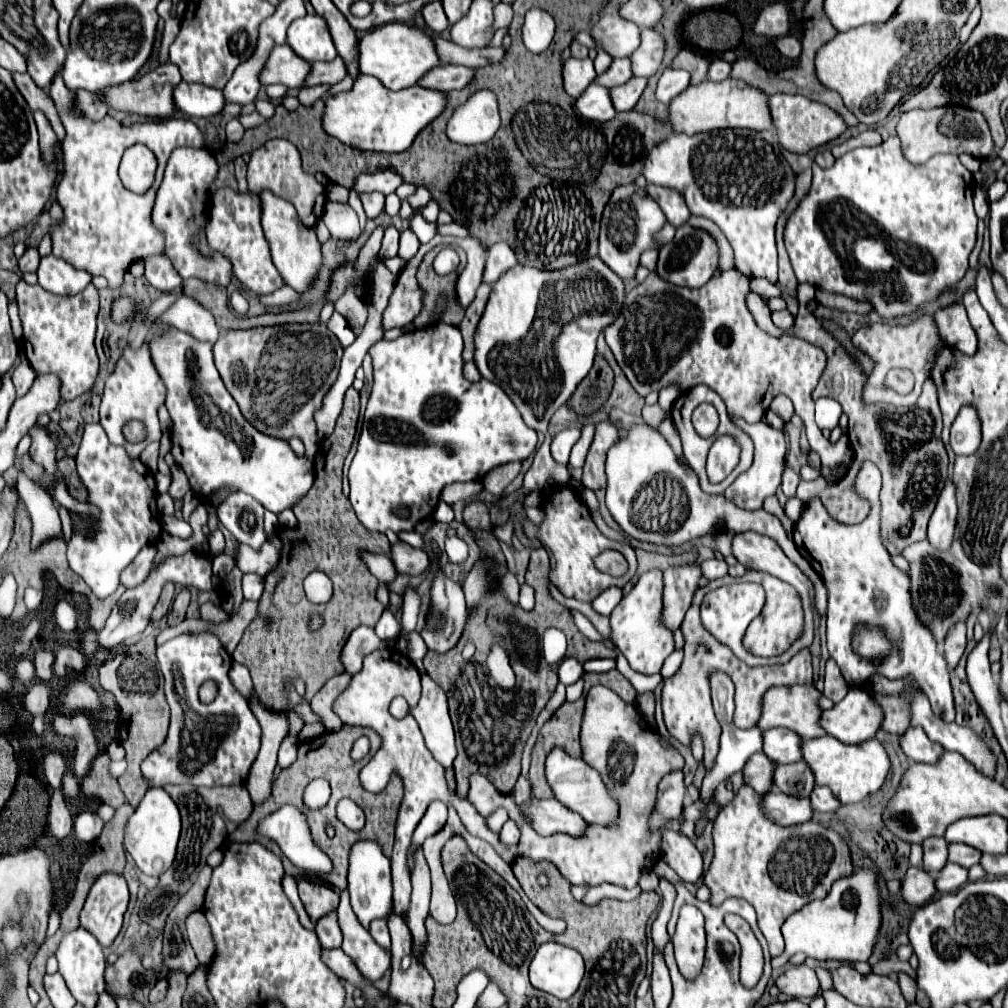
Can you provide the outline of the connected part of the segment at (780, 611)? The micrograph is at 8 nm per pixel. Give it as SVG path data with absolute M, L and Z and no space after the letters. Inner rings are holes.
M747 571L743 577L733 579L733 577L725 577L721 579L721 583L729 581L753 581L763 585L763 589L767 594L765 607L761 611L761 615L755 618L747 628L747 635L743 639L745 647L761 657L771 657L771 655L781 655L785 653L797 637L801 637L803 633L803 609L801 609L801 597L799 593L795 593L795 589L791 585L787 585L785 581L779 581L777 577L767 575L767 573L759 573L759 571Z

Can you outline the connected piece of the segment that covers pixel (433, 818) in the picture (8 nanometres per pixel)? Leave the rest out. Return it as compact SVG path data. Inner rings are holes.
M433 801L433 803L429 805L427 813L423 815L423 819L419 821L413 837L411 837L411 845L409 845L409 853L407 853L407 869L409 869L409 871L413 869L413 863L415 863L413 853L417 851L417 847L421 847L421 843L423 843L427 837L431 837L435 831L443 829L445 821L447 821L447 807L445 807L445 803Z

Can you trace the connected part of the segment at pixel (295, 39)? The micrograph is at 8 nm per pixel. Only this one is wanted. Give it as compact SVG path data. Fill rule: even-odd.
M319 15L295 19L287 31L287 45L305 61L333 61L337 57L327 23Z

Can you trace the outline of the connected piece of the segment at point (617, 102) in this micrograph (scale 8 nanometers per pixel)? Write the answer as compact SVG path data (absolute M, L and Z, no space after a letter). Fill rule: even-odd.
M633 77L631 81L627 81L619 87L611 87L609 89L611 103L615 105L617 111L631 111L635 107L635 103L639 101L645 85L647 85L645 77Z

